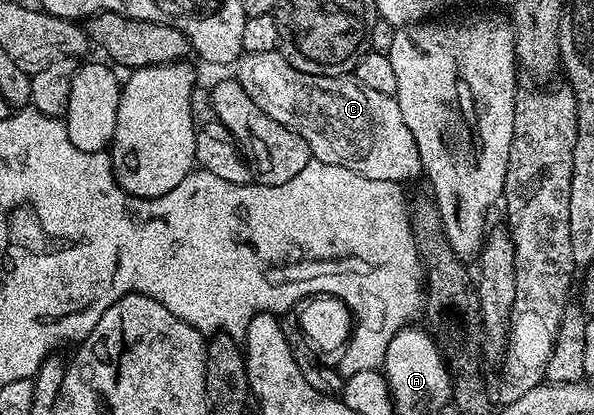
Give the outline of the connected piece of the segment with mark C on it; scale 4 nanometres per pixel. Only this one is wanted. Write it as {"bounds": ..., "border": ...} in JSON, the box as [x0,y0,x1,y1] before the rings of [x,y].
{"bounds":[237,52,421,185],"border":[[[249,52],[237,61],[239,84],[281,126],[289,126],[305,138],[314,159],[345,166],[358,176],[388,180],[402,185],[403,180],[420,179],[421,154],[405,118],[401,118],[394,96],[377,94],[350,75],[318,76],[297,70],[283,53]]]}

